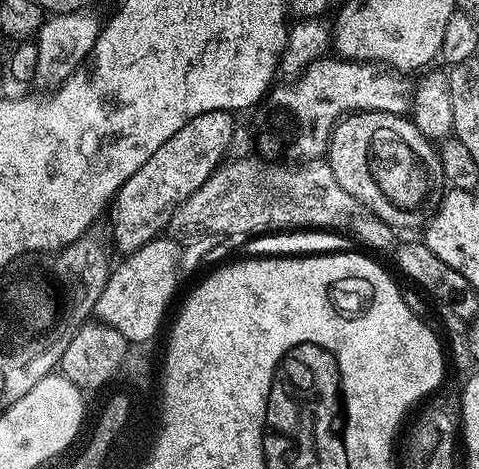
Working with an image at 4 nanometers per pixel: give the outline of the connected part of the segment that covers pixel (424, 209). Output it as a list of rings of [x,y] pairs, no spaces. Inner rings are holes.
[[[360,110],[346,115],[331,134],[329,161],[333,168],[333,176],[337,176],[337,184],[341,184],[341,188],[345,188],[345,192],[349,192],[349,196],[353,196],[360,207],[365,206],[363,208],[400,231],[402,231],[401,229],[415,230],[418,226],[419,229],[426,227],[429,219],[443,203],[445,183],[441,172],[439,151],[415,127],[415,123],[410,117],[393,114],[393,120],[391,120],[389,112],[380,110]],[[379,118],[387,118],[387,120],[379,120]],[[377,136],[385,136],[389,142],[403,144],[407,148],[407,152],[411,154],[413,162],[423,172],[425,190],[421,190],[417,200],[415,200],[415,194],[405,194],[409,188],[403,188],[403,194],[397,194],[401,190],[393,188],[393,184],[391,184],[389,190],[395,190],[395,194],[393,194],[393,196],[397,196],[395,200],[381,188],[379,180],[373,174],[373,142]]]

